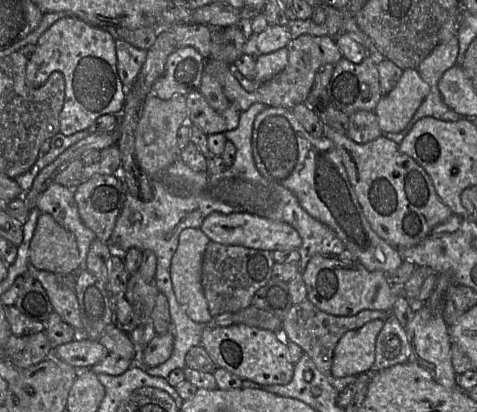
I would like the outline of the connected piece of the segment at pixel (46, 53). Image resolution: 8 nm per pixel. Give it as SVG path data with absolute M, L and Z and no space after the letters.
M75 16L53 23L38 38L35 50L28 58L26 83L31 88L39 88L55 71L61 72L65 80L64 104L59 115L63 135L87 130L102 115L121 114L125 86L118 74L115 39L110 33Z

